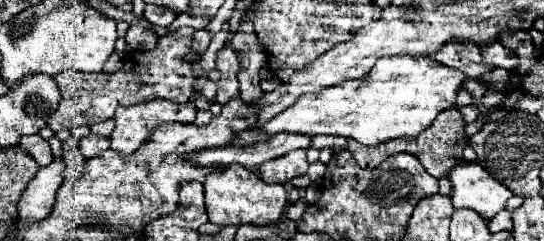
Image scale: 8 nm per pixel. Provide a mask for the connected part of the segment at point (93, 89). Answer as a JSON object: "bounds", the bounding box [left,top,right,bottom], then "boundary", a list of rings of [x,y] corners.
{"bounds":[48,34,194,132],"boundary":[[[170,34],[158,40],[158,46],[152,52],[142,52],[134,56],[126,56],[122,70],[106,74],[80,74],[74,70],[64,70],[54,76],[58,88],[62,92],[62,100],[54,116],[48,120],[48,128],[54,132],[70,130],[72,126],[92,126],[96,122],[104,122],[114,116],[114,110],[120,106],[134,106],[142,100],[170,100],[170,102],[188,102],[194,88],[192,76],[184,76],[184,72],[192,72],[192,62],[186,60],[190,54],[192,36]]]}

